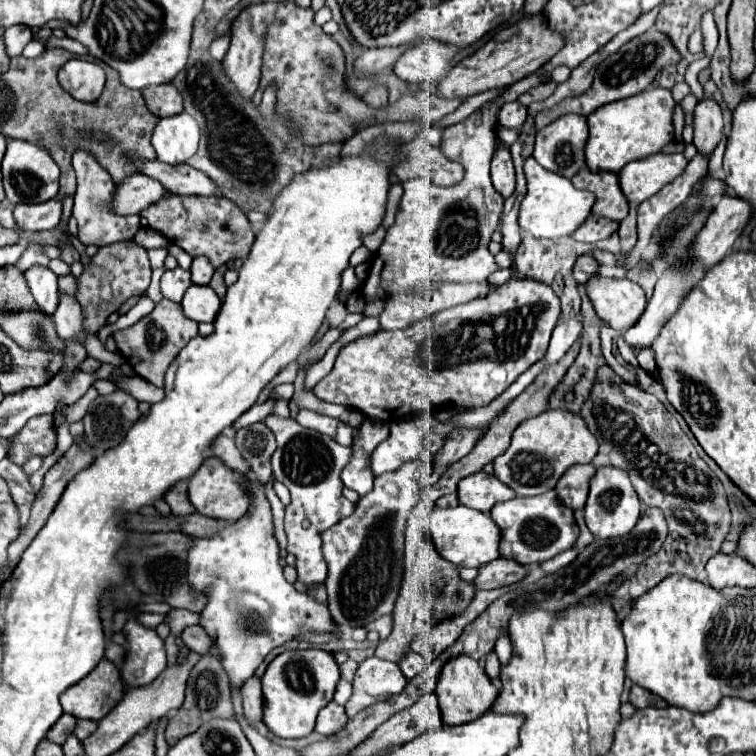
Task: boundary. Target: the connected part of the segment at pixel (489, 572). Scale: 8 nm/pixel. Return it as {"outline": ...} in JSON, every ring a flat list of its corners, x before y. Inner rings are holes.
{"outline":[[497,559,489,565,479,567,479,577,473,581,479,589,497,589,507,587,513,583,519,583,523,577,527,577,527,567,511,561,511,559]]}

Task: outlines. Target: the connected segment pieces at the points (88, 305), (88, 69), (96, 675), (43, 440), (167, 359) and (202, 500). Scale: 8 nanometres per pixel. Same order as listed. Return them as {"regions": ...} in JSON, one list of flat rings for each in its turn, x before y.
{"regions":[[[119,241,113,245,99,247,99,251,91,257,91,263,83,267,83,273,77,277,75,299,83,309,83,329,87,333,99,333,105,325,107,317,115,313,129,297,143,295,151,281,151,267,147,259,147,251,135,241]],[[71,59,59,71,59,83,75,99,95,103,101,97,105,85,105,71,89,61]],[[101,659,87,677,61,695,61,705,65,713,77,719,99,721,121,701,121,697,123,683,119,679,119,669,111,661]],[[51,415,33,417,27,421,25,429,21,429,21,433,11,439,11,443,13,443,11,459,17,465,23,465,27,461,27,457,31,457,31,455,47,457,55,451,55,431,53,431,51,423,53,423]],[[163,299,155,305,151,315,143,317,139,323,131,325,129,329,113,333,113,337,119,353,133,367,133,371,145,381,153,383,155,387,163,387,163,375,171,365,171,361,193,337,197,337,197,321,185,317,179,303,171,303,169,299]],[[209,457,197,469,197,473,189,479,189,501,197,509,197,513,201,513,205,517,237,521,239,517,245,515,245,509,249,507,249,493,243,485,241,477,237,477,237,473,233,473,231,469,227,469,225,465,215,461,215,457]]]}

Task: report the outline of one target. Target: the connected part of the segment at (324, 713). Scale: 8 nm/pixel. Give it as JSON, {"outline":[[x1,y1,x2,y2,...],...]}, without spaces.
{"outline":[[331,701,319,711,315,731,321,735,331,735,331,733,339,731,341,727,345,727,345,723,347,723,345,709,341,705,337,705,335,701]]}

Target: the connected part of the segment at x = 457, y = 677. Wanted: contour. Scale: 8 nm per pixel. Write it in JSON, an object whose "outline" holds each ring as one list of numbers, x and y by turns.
{"outline":[[455,657,453,661,449,661,449,665,443,665,437,683,437,695,439,695,439,709,443,715,443,723,453,727,475,721,485,711,489,711,497,697,497,689,489,681,481,661,473,661,471,657]]}

